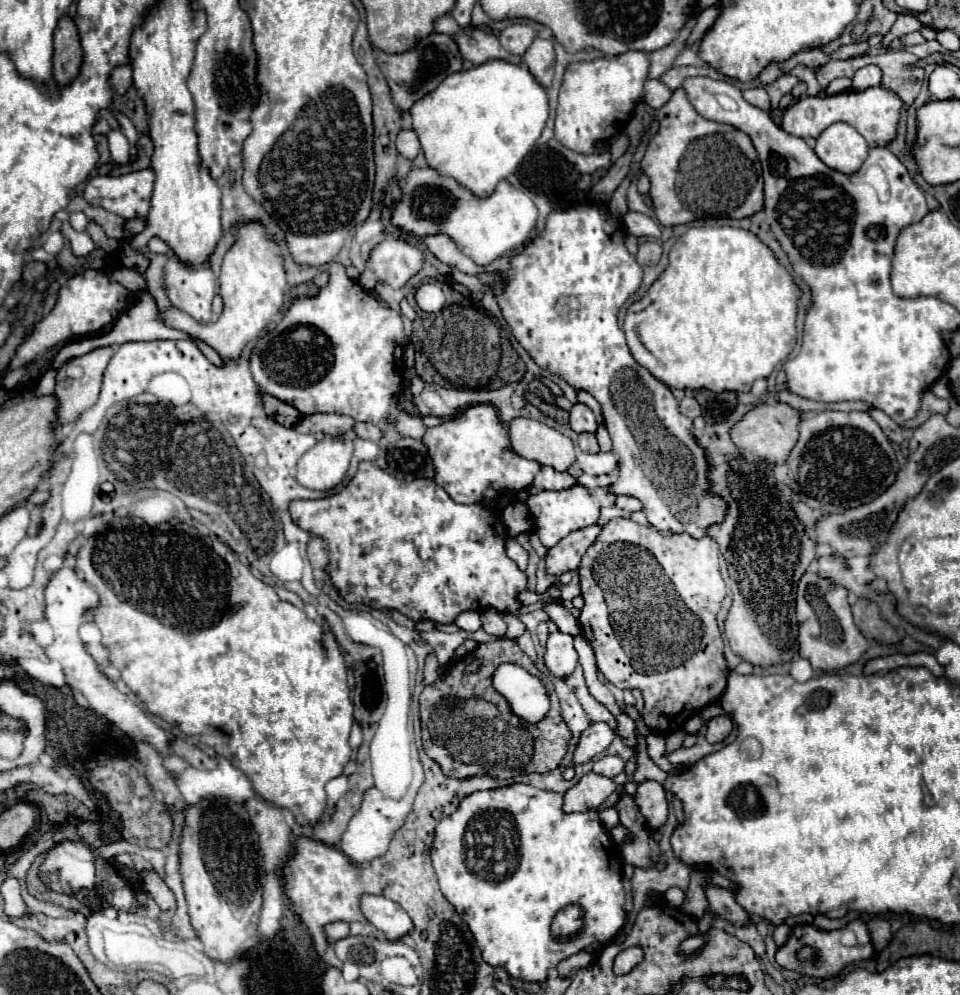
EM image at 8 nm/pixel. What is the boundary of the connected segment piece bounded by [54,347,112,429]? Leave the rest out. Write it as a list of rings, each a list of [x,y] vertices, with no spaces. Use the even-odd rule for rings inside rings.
[[[98,347],[82,357],[74,357],[70,361],[66,361],[56,375],[56,389],[54,389],[54,397],[58,399],[58,407],[56,407],[56,421],[54,421],[54,429],[60,429],[64,425],[70,425],[72,421],[76,421],[76,417],[92,407],[98,399],[100,387],[102,387],[102,377],[104,377],[104,369],[108,365],[112,357],[112,347]]]

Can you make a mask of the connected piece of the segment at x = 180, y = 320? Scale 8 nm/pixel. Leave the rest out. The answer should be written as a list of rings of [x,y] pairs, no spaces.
[[[244,225],[238,231],[236,243],[224,257],[220,273],[220,295],[224,299],[224,311],[216,323],[210,325],[190,325],[190,317],[180,309],[170,307],[160,313],[164,325],[188,333],[192,339],[210,345],[222,359],[238,359],[244,345],[258,339],[260,333],[270,325],[272,317],[282,309],[286,289],[284,259],[280,255],[278,243],[264,231],[262,225]]]

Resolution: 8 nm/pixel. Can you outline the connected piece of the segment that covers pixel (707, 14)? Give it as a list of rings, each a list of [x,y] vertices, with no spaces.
[[[712,5],[712,7],[708,7],[708,9],[702,9],[696,27],[692,29],[690,37],[686,39],[686,47],[690,47],[690,45],[694,45],[696,41],[700,41],[702,35],[714,25],[714,21],[718,19],[718,15],[720,15],[720,5]]]

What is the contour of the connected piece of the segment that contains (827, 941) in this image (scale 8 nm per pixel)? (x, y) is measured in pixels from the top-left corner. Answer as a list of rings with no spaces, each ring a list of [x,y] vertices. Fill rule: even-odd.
[[[860,919],[848,923],[848,927],[838,929],[838,931],[820,931],[814,925],[806,925],[806,923],[794,925],[786,945],[780,947],[778,953],[776,953],[776,961],[778,961],[780,967],[786,967],[790,971],[796,971],[796,973],[802,973],[802,975],[808,975],[808,977],[818,977],[818,979],[836,977],[846,965],[850,965],[854,961],[866,961],[866,959],[872,959],[872,957],[874,957],[874,947],[872,947],[872,941],[870,941],[870,933],[868,933],[866,923],[860,921]],[[842,931],[844,931],[844,935],[840,938]],[[802,945],[816,947],[816,951],[818,951],[818,961],[816,963],[800,963],[796,959],[796,951]]]

